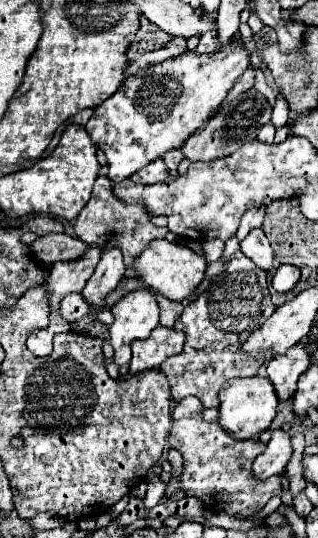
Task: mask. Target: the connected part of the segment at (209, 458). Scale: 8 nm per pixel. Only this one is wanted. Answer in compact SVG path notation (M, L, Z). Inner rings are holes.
M185 397L177 403L173 411L169 445L179 449L185 459L181 485L187 495L199 497L209 511L223 511L233 517L249 519L251 515L259 513L273 495L281 497L283 493L279 477L271 477L267 481L255 481L251 477L251 463L259 453L265 451L265 443L261 443L257 437L247 441L235 441L235 437L231 437L229 433L223 433L217 421L203 421L201 413L203 405L197 397Z

